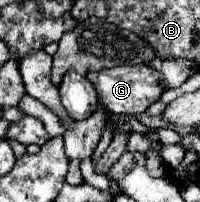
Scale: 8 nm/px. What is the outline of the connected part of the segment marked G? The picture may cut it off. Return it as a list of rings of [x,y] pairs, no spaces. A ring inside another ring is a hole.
[[[124,65],[102,69],[98,73],[90,73],[88,81],[94,85],[100,103],[116,115],[138,115],[146,111],[152,103],[156,103],[166,91],[162,89],[162,77],[158,77],[158,73],[154,73],[154,69],[150,69],[148,65]]]

